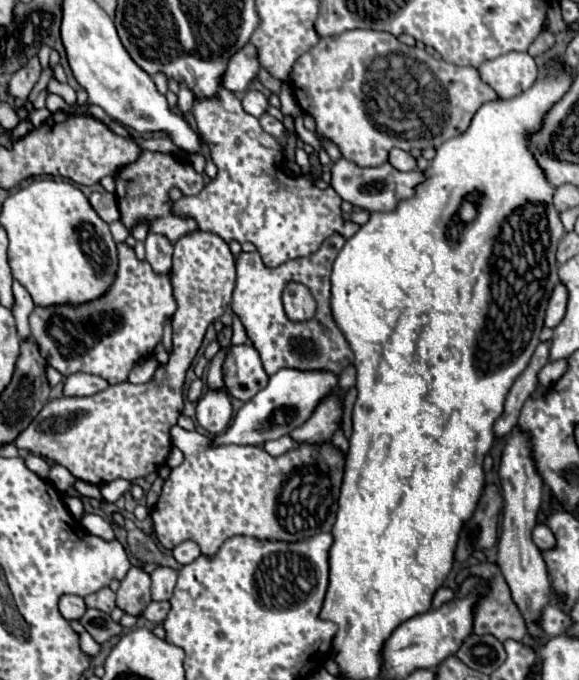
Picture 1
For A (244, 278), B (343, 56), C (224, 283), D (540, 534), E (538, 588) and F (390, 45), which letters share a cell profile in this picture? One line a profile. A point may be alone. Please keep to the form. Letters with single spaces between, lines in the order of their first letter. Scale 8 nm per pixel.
A
B F
C
D
E

